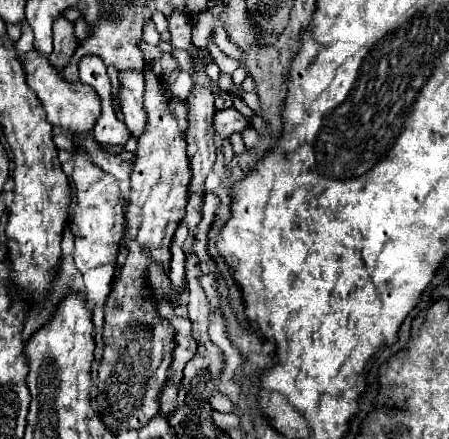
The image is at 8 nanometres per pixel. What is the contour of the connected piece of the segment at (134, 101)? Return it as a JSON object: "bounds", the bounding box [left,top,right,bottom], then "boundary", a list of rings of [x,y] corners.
{"bounds":[118,71,146,137],"boundary":[[[118,71],[120,79],[120,111],[124,113],[124,123],[134,137],[142,133],[146,125],[144,113],[144,73],[142,71]]]}

